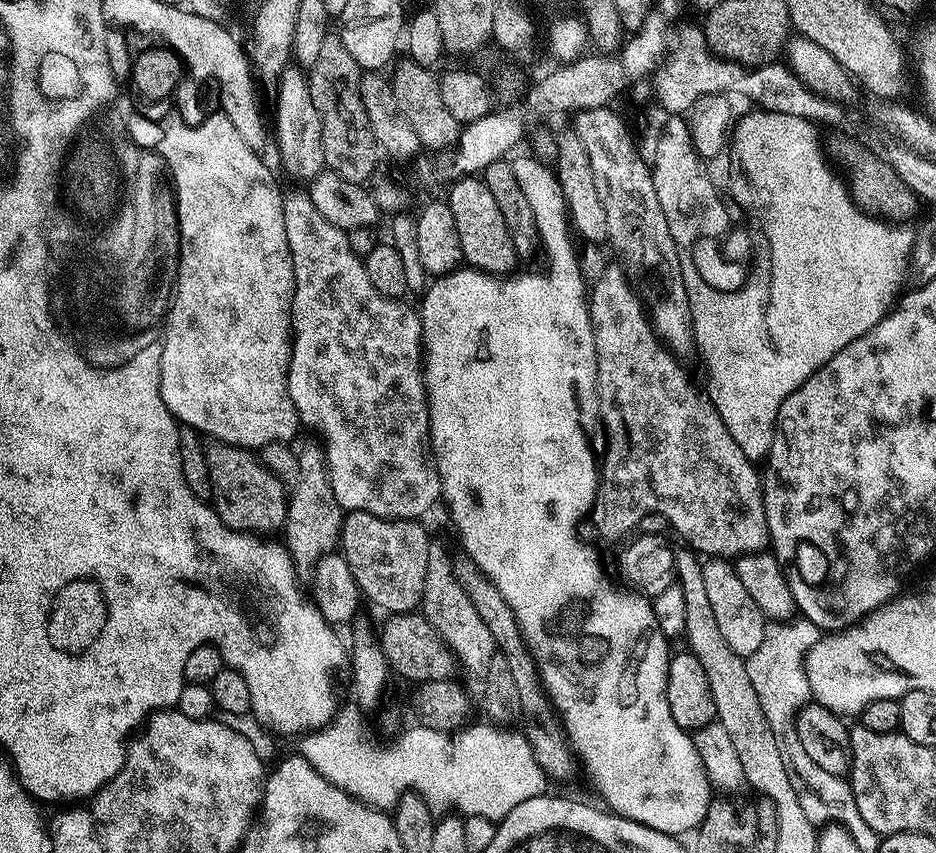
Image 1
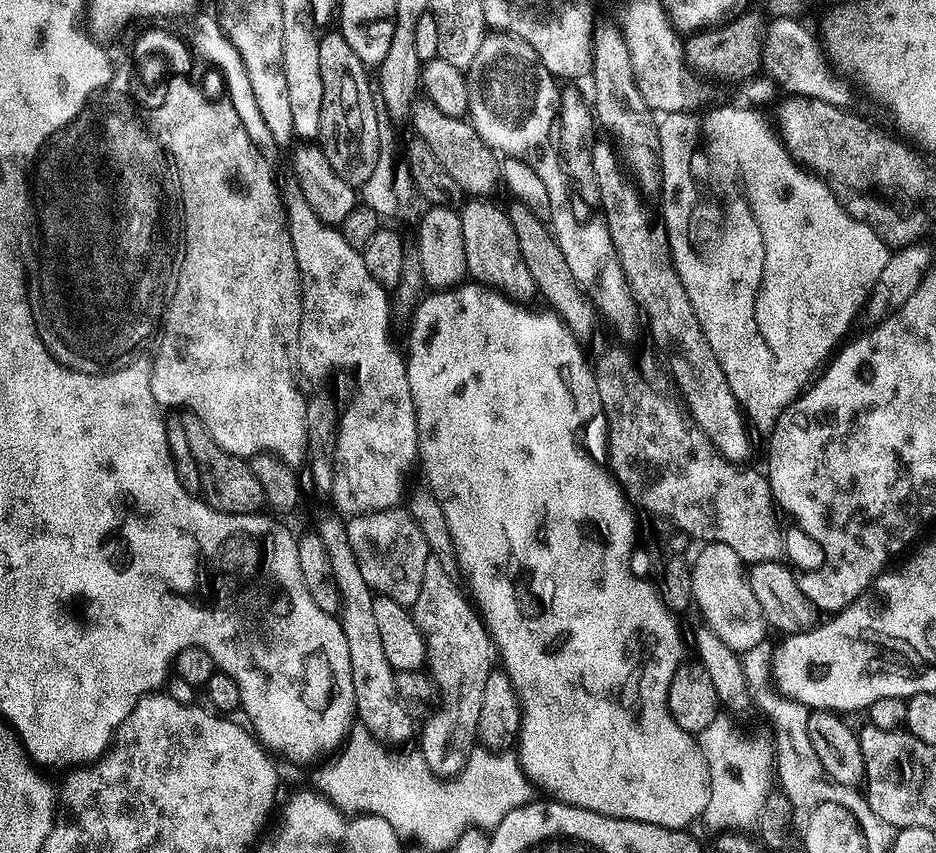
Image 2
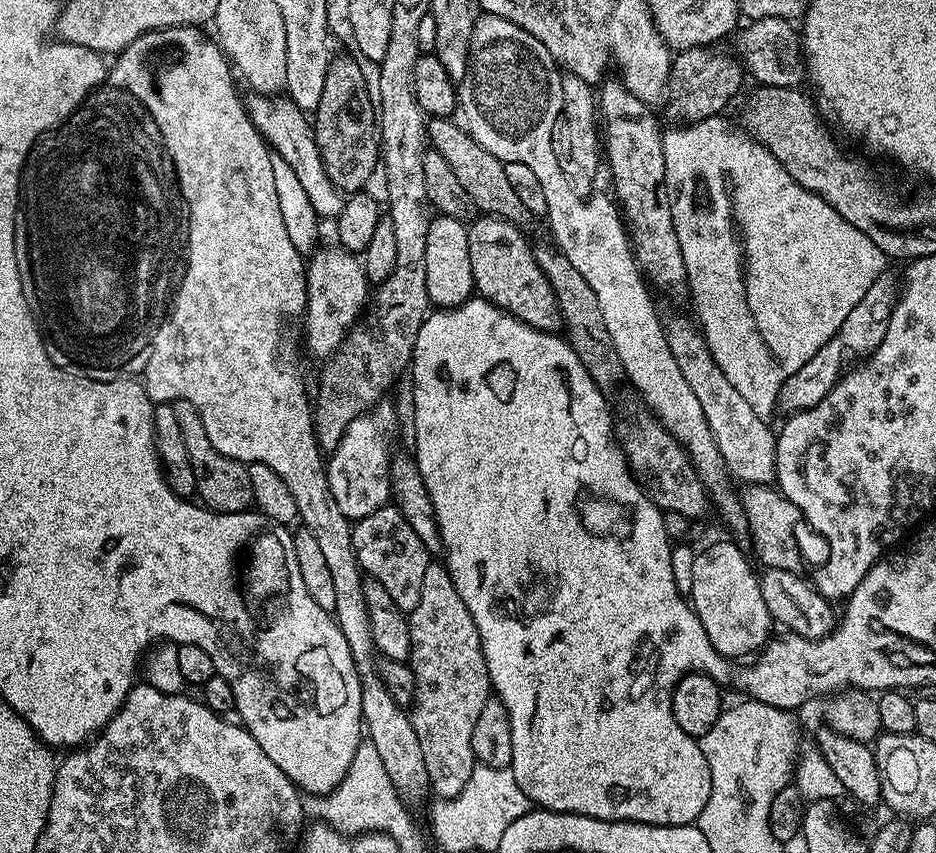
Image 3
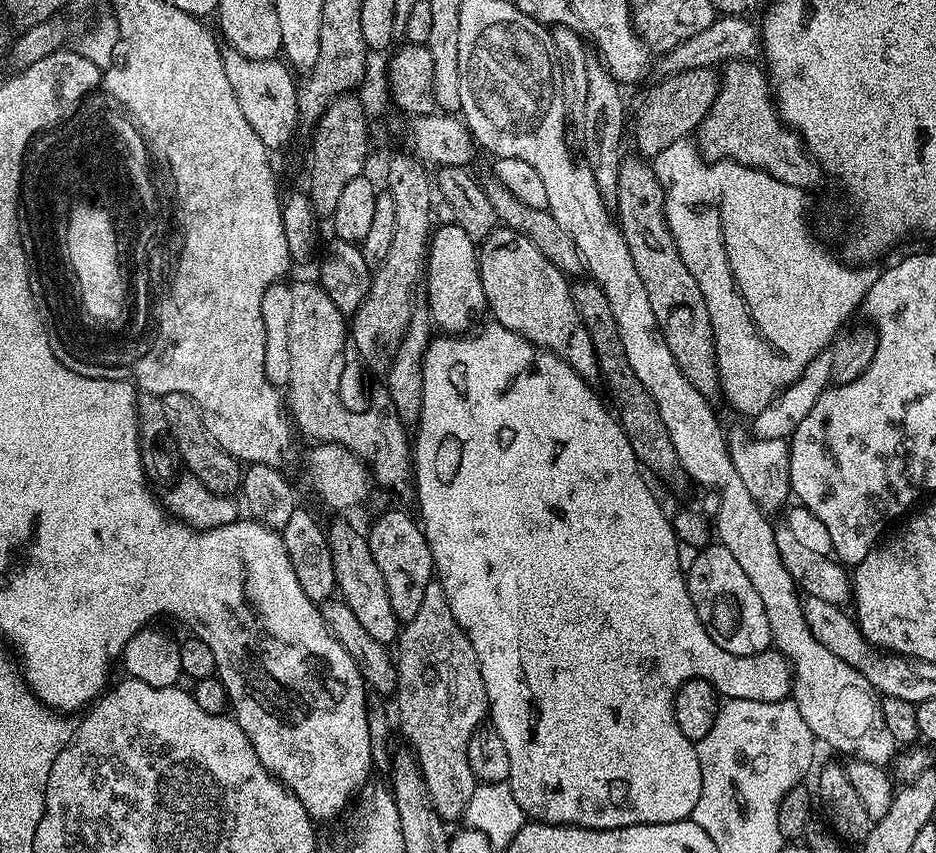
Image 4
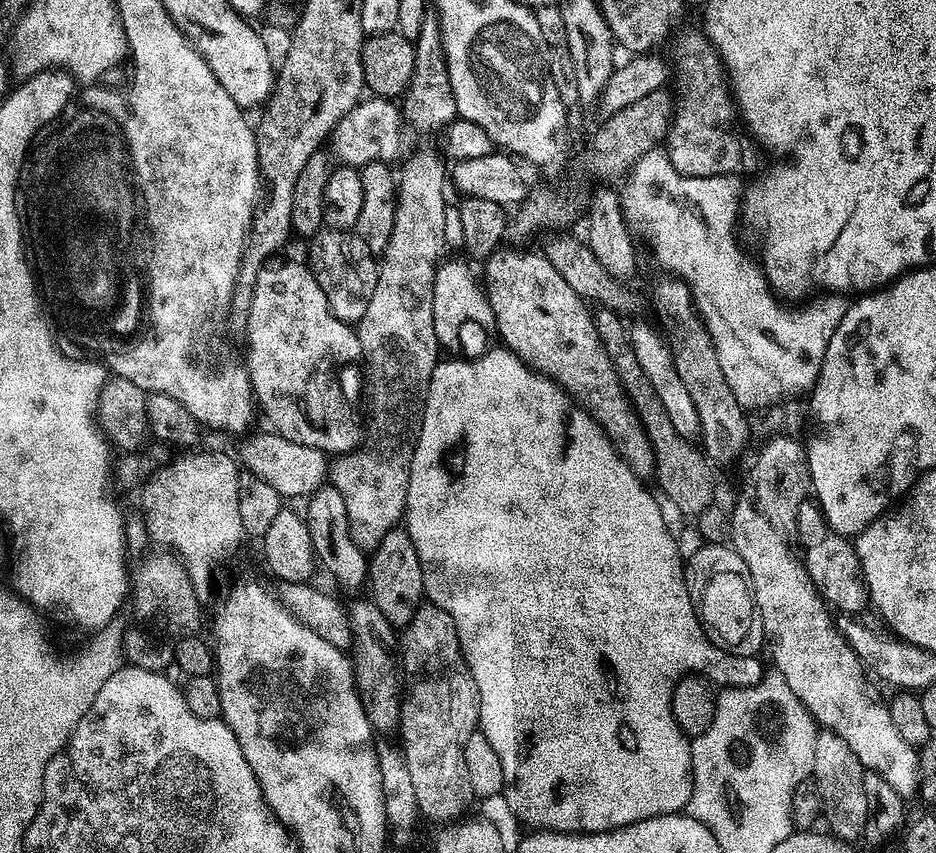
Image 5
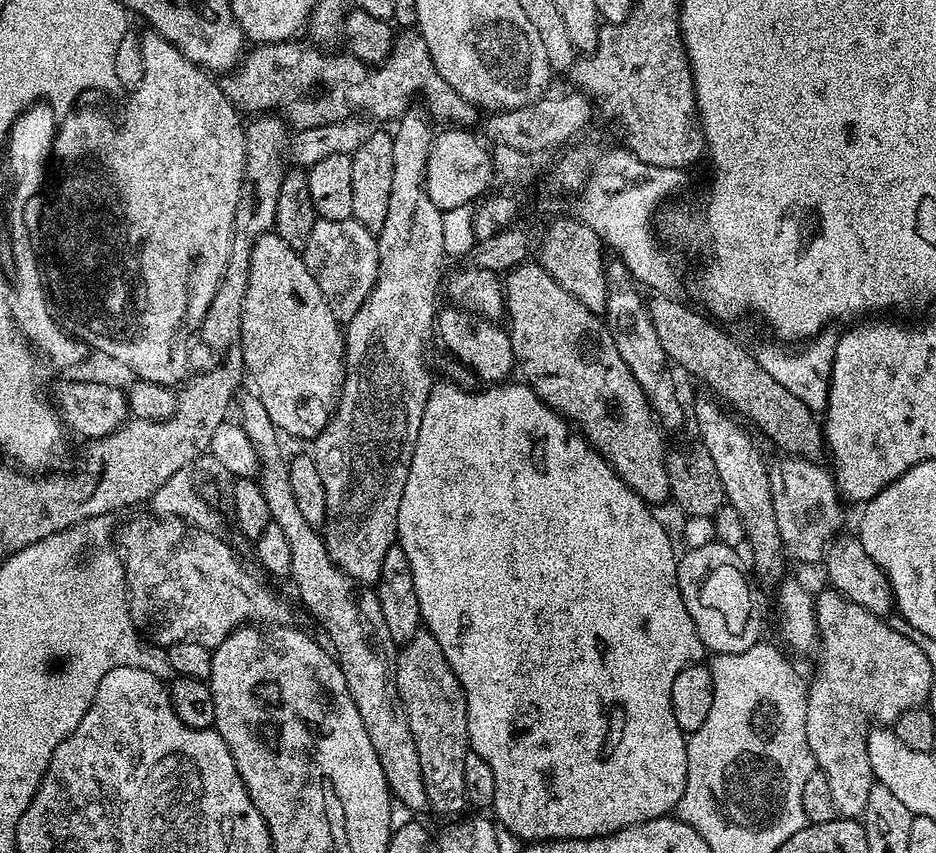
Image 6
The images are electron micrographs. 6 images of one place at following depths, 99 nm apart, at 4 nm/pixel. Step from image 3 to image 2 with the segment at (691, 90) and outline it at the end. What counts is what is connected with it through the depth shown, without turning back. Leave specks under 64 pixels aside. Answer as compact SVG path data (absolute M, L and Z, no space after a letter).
M753 10L739 14L699 32L693 32L683 43L688 63L699 73L721 76L724 80L751 81L761 71L764 62L764 38L768 35L768 24Z

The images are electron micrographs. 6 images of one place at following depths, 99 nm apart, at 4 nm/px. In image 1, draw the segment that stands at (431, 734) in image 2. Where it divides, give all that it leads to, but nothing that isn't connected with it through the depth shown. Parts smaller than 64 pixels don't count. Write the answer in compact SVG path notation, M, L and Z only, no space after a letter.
M436 542L429 543L422 615L428 619L434 631L448 643L448 649L456 655L463 671L465 668L470 675L482 678L486 670L490 670L490 658L494 658L498 649L494 642L494 634L490 634L486 622L482 622L481 615L474 608L474 602L459 585L455 568L454 559L452 560L451 554L442 545Z

